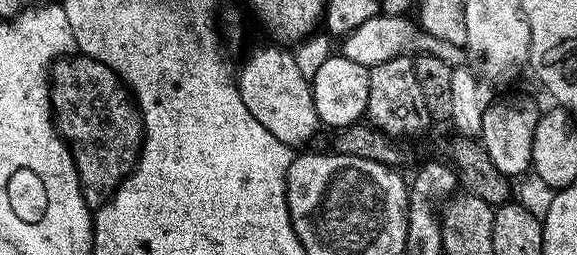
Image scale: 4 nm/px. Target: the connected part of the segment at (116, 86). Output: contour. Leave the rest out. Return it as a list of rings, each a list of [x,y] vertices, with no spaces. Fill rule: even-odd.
[[[71,55],[66,59],[56,60],[49,74],[49,88],[53,124],[71,150],[85,203],[93,211],[100,209],[110,201],[119,184],[131,176],[131,171],[139,160],[139,150],[143,148],[143,118],[139,106],[135,104],[130,89],[123,84],[122,77],[108,65],[92,57]]]

